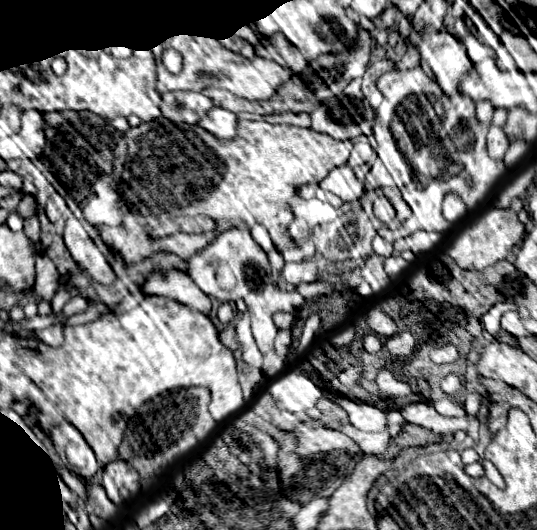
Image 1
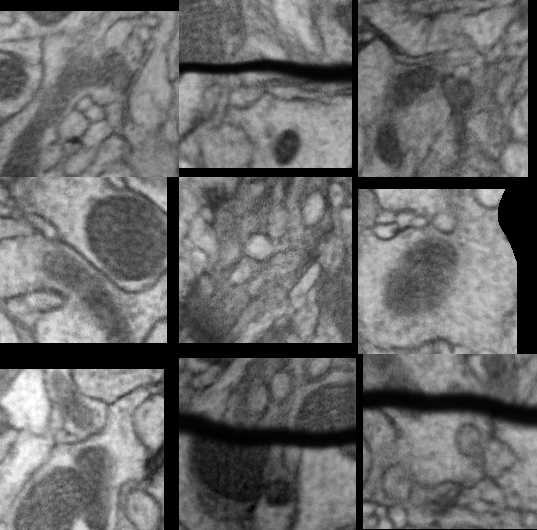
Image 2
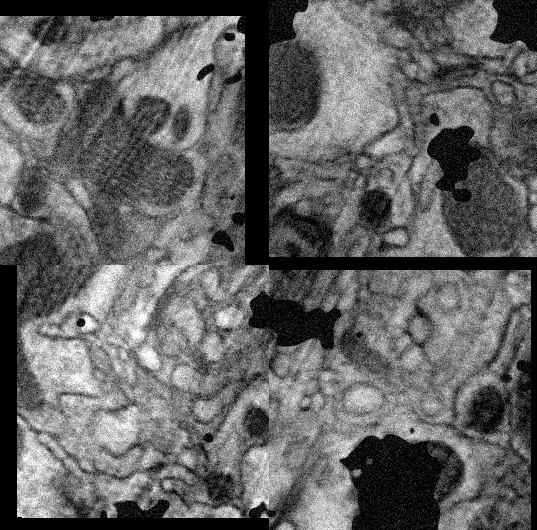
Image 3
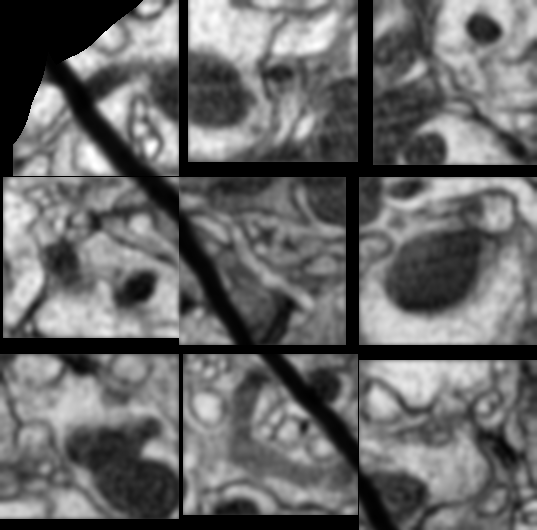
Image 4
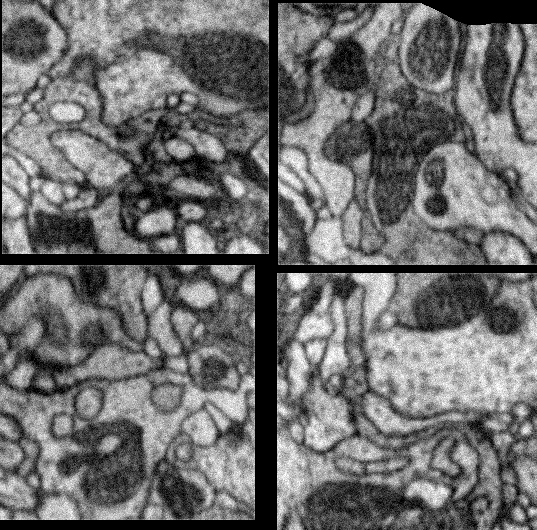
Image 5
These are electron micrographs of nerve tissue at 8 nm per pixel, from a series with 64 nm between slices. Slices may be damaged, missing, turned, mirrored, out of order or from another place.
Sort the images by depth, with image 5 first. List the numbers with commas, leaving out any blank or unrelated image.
5, 1, 3, 4, 2

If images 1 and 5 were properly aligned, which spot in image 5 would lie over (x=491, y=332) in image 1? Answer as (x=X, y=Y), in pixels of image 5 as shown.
(x=91, y=191)

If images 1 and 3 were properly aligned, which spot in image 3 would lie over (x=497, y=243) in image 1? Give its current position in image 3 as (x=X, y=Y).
(x=256, y=496)

